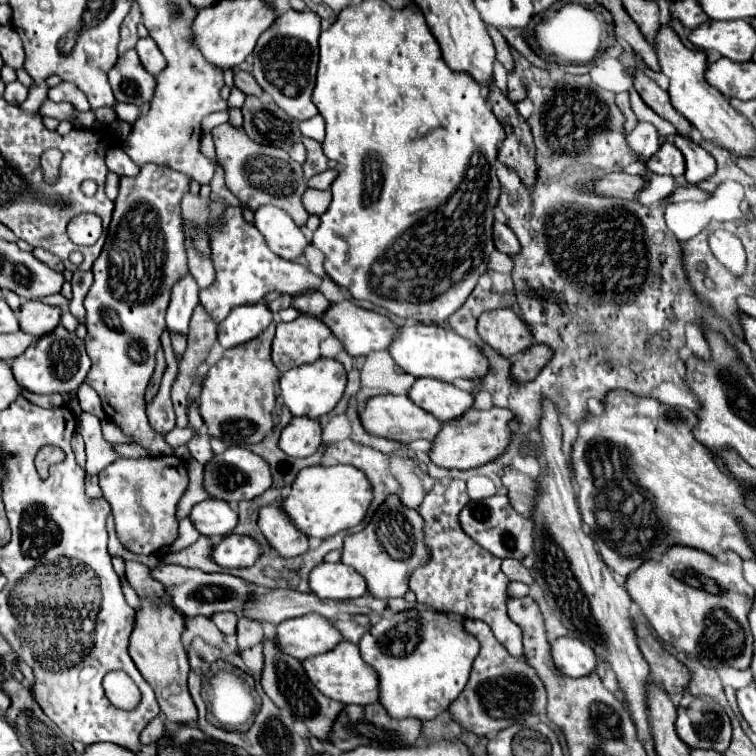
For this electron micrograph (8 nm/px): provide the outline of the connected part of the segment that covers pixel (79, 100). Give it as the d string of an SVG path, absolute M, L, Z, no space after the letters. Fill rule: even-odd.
M60 83L58 87L52 87L48 91L48 99L60 103L60 101L68 101L72 103L78 111L90 111L88 99L84 97L84 93L74 85L74 83Z

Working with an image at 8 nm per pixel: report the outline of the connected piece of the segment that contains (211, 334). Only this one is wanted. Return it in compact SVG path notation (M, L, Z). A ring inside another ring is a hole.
M198 305L190 319L188 347L180 363L180 373L178 373L176 383L172 385L172 401L176 409L178 427L188 427L188 393L194 381L194 373L198 365L206 361L214 341L216 341L216 323L208 317L202 305Z

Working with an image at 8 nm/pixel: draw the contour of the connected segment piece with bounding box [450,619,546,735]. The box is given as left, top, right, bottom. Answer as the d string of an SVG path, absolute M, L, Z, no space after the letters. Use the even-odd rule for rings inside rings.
M468 619L464 623L466 631L474 635L480 641L480 653L474 661L470 681L466 689L460 693L460 697L450 705L450 713L456 717L456 721L476 733L476 735L488 735L498 733L514 723L524 723L532 715L542 715L546 711L546 689L540 681L536 669L532 669L526 661L526 657L512 657L504 645L492 637L492 629L478 619ZM508 669L508 677L506 671Z

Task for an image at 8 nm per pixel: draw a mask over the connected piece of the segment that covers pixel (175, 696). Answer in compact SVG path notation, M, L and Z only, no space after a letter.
M142 601L142 609L136 615L136 629L130 637L130 657L134 657L134 665L154 689L160 711L166 721L174 721L176 725L196 723L198 713L196 705L188 693L188 657L186 649L180 641L184 631L182 617L170 605L156 605L152 601Z

